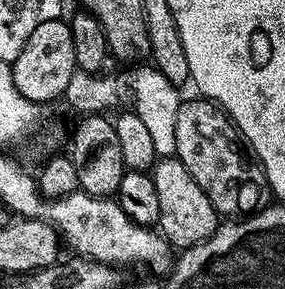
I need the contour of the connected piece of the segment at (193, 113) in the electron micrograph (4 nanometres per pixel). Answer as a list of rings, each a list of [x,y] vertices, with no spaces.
[[[206,98],[194,99],[184,99],[177,110],[174,155],[185,166],[193,182],[206,192],[216,213],[231,212],[239,204],[239,187],[243,184],[243,160],[239,157],[238,150],[221,133],[215,132],[220,116],[216,105]]]

